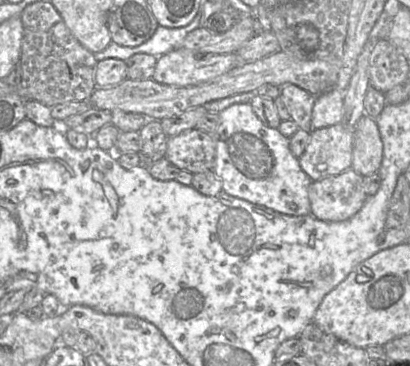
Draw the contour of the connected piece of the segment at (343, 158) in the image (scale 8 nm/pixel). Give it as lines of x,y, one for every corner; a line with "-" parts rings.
342,123
312,129
307,147
298,158
300,167
312,181
352,169
353,140
354,129

